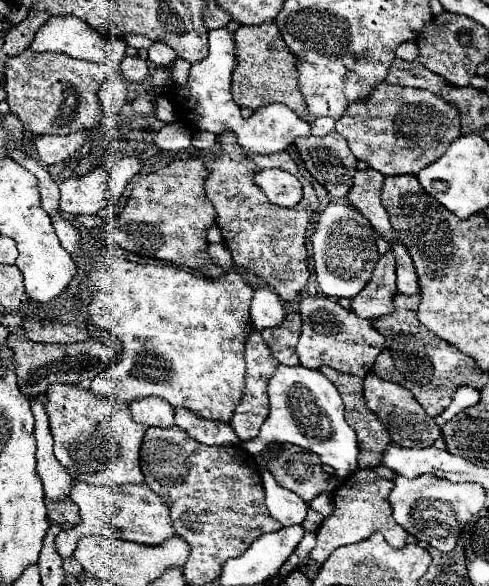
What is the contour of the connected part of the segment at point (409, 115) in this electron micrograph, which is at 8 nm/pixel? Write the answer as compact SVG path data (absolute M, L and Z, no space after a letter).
M379 83L369 101L353 103L337 121L337 131L347 139L353 155L383 175L417 175L461 137L459 111L441 97L425 91Z

